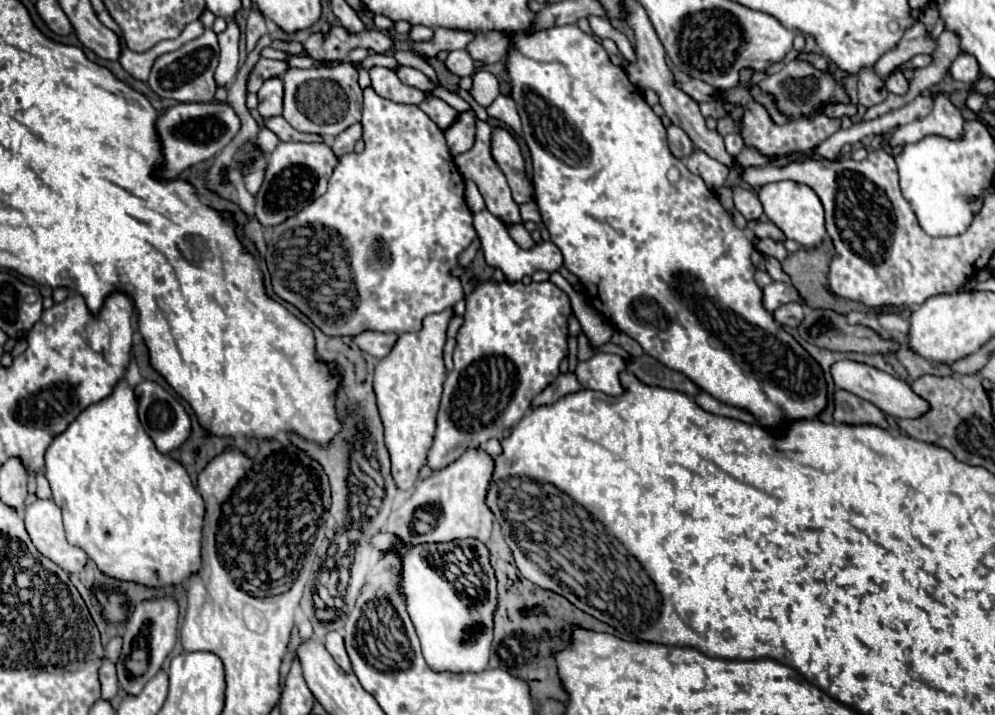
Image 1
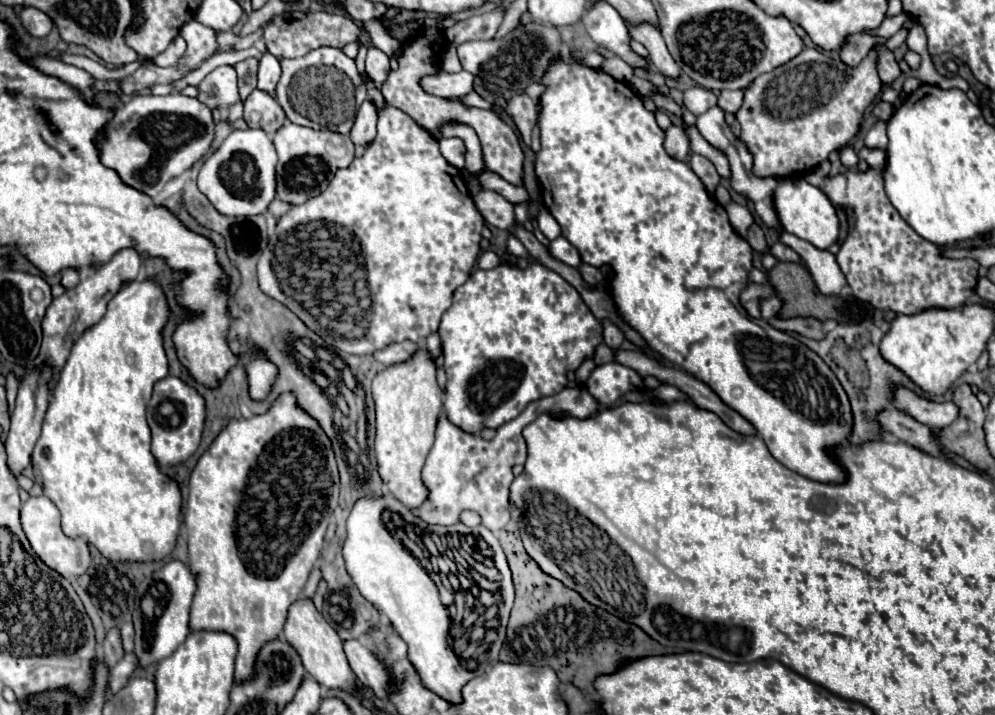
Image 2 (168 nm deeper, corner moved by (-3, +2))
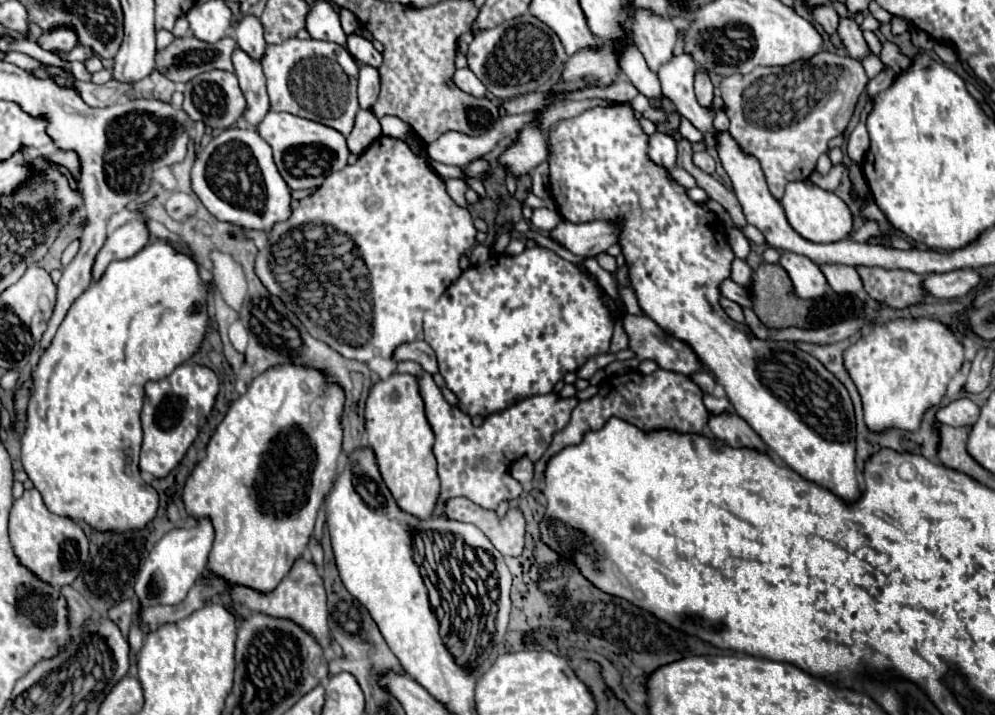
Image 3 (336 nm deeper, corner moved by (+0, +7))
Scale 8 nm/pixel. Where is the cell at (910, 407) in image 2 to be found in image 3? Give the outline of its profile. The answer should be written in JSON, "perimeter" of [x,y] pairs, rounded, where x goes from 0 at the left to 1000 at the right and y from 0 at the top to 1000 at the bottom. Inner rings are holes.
{"perimeter":[[[972,555],[962,558],[962,561],[942,572],[942,578],[940,578],[944,592],[950,592],[950,594],[956,594],[956,597],[978,594],[982,580],[984,580],[984,569],[976,558],[972,558]]]}

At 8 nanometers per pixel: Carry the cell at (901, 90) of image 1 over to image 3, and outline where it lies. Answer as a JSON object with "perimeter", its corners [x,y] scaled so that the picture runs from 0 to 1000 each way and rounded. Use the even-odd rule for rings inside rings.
{"perimeter":[[[845,27],[845,32],[843,32],[843,52],[845,52],[845,57],[847,57],[851,74],[853,74],[857,83],[863,83],[863,85],[865,85],[865,83],[873,80],[875,69],[873,69],[873,63],[871,63],[869,52],[867,52],[865,38],[863,38],[859,29],[855,29],[855,27]]]}

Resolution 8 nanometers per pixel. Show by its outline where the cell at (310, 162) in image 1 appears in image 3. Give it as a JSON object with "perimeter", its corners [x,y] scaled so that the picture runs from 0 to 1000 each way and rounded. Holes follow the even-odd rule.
{"perimeter":[[[270,155],[270,161],[266,161],[258,183],[272,203],[276,231],[292,264],[319,264],[329,245],[349,231],[351,208],[347,192],[341,183],[327,178],[319,169],[303,166],[292,158]]]}

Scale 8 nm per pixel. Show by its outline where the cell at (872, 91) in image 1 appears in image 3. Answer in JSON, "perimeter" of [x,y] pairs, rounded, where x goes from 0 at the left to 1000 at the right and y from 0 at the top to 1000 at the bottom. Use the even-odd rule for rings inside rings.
{"perimeter":[[[825,7],[825,10],[819,10],[817,15],[817,24],[821,32],[825,32],[825,38],[829,41],[829,46],[833,49],[835,60],[841,66],[841,69],[847,69],[847,57],[841,46],[841,38],[843,38],[843,21],[841,15],[835,10],[835,7]]]}

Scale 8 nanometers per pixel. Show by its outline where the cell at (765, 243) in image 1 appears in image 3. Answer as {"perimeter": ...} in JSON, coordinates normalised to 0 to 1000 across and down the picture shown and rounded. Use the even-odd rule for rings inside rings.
{"perimeter":[[[785,351],[783,368],[793,382],[801,413],[805,413],[807,418],[825,415],[833,404],[825,376],[815,362],[811,362],[809,357],[795,354],[795,351]]]}

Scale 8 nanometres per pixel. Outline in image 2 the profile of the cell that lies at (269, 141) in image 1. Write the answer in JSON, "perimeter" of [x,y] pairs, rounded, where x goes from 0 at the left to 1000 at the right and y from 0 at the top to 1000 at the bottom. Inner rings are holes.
{"perimeter":[[[233,182],[223,204],[205,224],[199,241],[199,266],[213,283],[213,288],[225,302],[259,302],[269,297],[269,288],[277,277],[277,210],[273,193],[263,182]]]}

